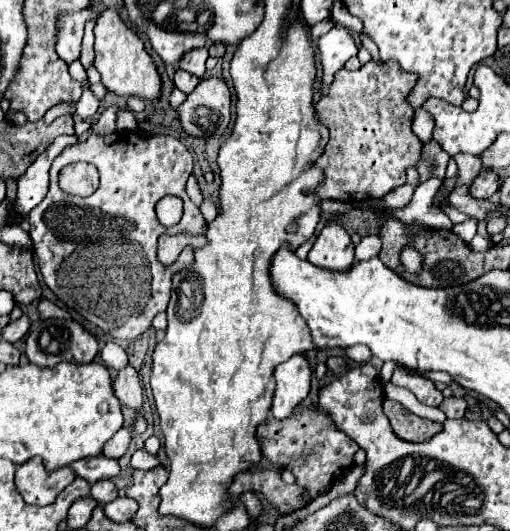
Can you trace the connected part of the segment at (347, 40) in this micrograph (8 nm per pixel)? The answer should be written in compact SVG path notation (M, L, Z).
M335 26L331 32L317 40L317 48L323 66L323 94L327 94L333 74L341 70L349 58L357 56L357 44L347 28Z

